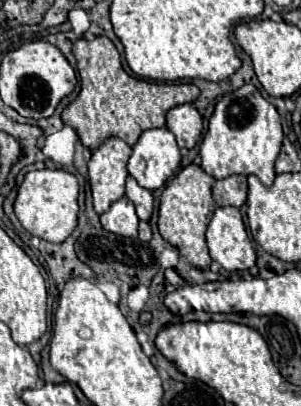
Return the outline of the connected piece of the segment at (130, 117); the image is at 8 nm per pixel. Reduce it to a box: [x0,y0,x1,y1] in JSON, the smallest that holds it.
[61,37,199,149]

